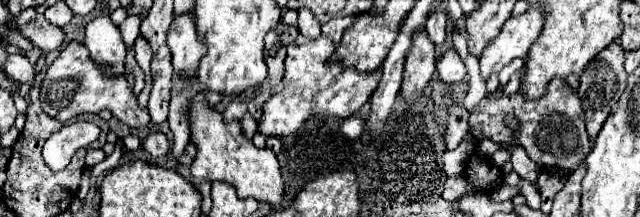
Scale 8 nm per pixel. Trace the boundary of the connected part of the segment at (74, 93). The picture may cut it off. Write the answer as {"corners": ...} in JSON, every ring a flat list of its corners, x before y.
{"corners":[[76,41,68,43,64,51,46,69,40,99,42,109,58,121,72,119,80,113,100,113,102,109,108,109,114,117,118,117,122,123,130,127,146,127,150,123,150,113,146,107,138,105,138,97,134,89,128,85,126,75,106,77,100,65,96,65,96,61,90,57,88,49]]}

